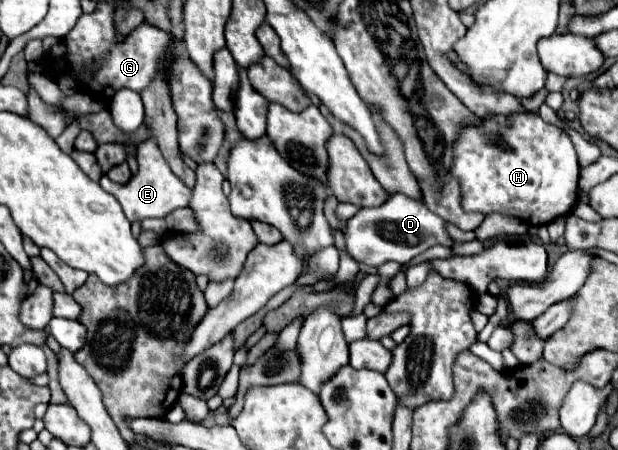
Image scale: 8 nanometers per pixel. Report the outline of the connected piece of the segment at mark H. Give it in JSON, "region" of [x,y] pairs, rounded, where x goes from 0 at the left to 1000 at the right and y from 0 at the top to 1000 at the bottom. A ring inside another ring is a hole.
{"region":[[[846,249],[833,253],[827,271],[814,271],[814,262],[775,262],[775,280],[746,280],[743,307],[733,324],[730,391],[743,400],[746,458],[756,471],[775,471],[785,480],[807,471],[850,489],[859,502],[879,502],[901,480],[924,471],[930,458],[937,360],[930,324],[911,284],[879,271],[869,249]]]}

